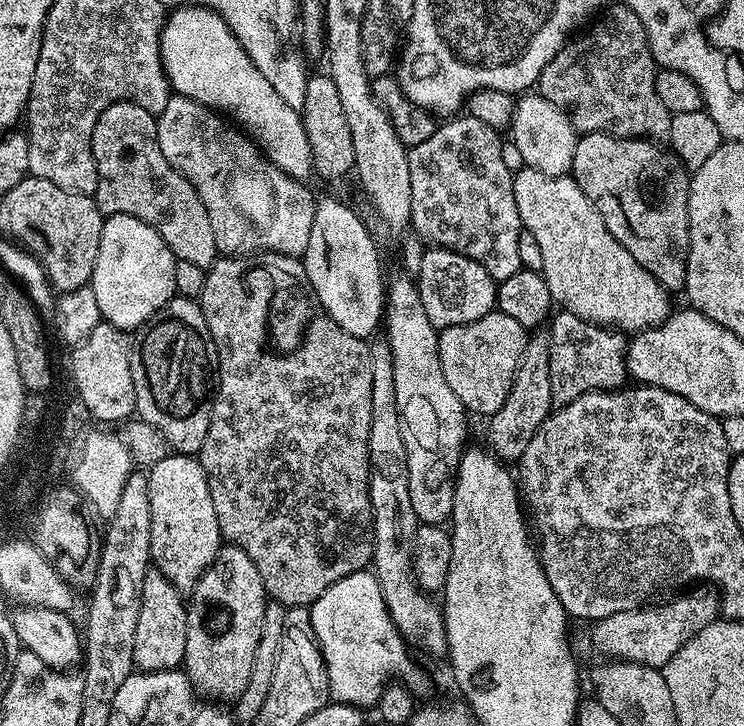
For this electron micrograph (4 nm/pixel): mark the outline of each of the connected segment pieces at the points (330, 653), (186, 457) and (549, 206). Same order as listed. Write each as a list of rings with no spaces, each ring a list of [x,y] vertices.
[[[375,571],[338,578],[326,594],[310,605],[310,622],[326,666],[328,695],[335,703],[368,710],[371,704],[379,705],[382,690],[393,678],[407,684],[416,694],[427,686],[423,670],[416,668],[413,653],[390,618]]]
[[[169,454],[146,472],[150,490],[150,554],[155,571],[161,572],[182,594],[191,593],[202,574],[214,562],[222,547],[218,514],[210,502],[210,486],[199,459],[192,454]]]
[[[527,166],[521,167],[521,169],[521,172],[517,171],[512,178],[514,202],[518,206],[518,214],[520,215],[520,223],[523,231],[534,234],[534,238],[538,242],[538,247],[542,249],[542,275],[546,282],[546,286],[550,290],[553,301],[555,301],[563,311],[574,314],[578,318],[588,320],[592,324],[603,324],[613,330],[619,330],[624,334],[635,334],[637,332],[646,331],[648,328],[663,323],[670,315],[670,308],[668,308],[668,296],[670,296],[669,289],[663,288],[662,285],[632,257],[630,250],[626,250],[622,246],[622,242],[618,242],[614,238],[614,234],[610,234],[610,230],[606,230],[606,222],[602,222],[602,214],[598,214],[594,202],[590,202],[590,198],[586,198],[586,194],[582,194],[578,182],[572,179],[571,175],[547,176],[546,174],[542,174],[538,170],[534,170]]]

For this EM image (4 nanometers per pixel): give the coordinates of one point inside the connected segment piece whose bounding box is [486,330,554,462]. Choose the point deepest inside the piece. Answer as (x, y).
(509, 430)

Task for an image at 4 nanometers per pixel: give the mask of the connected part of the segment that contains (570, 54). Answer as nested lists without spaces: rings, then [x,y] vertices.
[[[616,2],[613,8],[605,7],[587,28],[588,32],[569,39],[558,50],[558,54],[554,54],[550,62],[546,62],[546,70],[542,70],[538,81],[539,95],[545,96],[550,102],[554,102],[554,106],[558,106],[558,110],[565,112],[577,133],[601,132],[618,138],[667,141],[673,114],[666,110],[666,106],[662,106],[658,90],[654,90],[658,65],[652,56],[648,35],[638,14],[634,14],[634,10],[630,10],[623,2]]]

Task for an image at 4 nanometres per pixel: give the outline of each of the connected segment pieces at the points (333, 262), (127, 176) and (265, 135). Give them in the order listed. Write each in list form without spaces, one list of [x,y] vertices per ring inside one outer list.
[[[316,200],[314,226],[310,226],[310,246],[306,246],[302,263],[316,291],[318,302],[346,330],[361,338],[375,337],[384,318],[386,276],[380,273],[380,252],[368,228],[352,208],[340,200]]]
[[[119,100],[94,122],[92,153],[98,170],[96,205],[104,217],[114,214],[130,214],[146,222],[166,242],[177,260],[192,262],[209,269],[218,259],[214,229],[210,226],[210,214],[202,206],[202,198],[190,186],[190,182],[162,154],[162,146],[156,141],[156,116],[150,110],[142,110],[129,100]]]
[[[192,2],[189,8],[178,9],[173,16],[171,13],[160,31],[160,57],[171,91],[175,95],[188,96],[199,104],[227,114],[247,133],[261,153],[268,157],[268,161],[293,176],[295,180],[304,182],[307,181],[308,175],[313,175],[312,156],[309,154],[309,142],[301,113],[286,106],[286,102],[282,102],[280,95],[275,92],[274,86],[270,86],[270,82],[262,78],[262,70],[254,66],[250,54],[242,50],[238,38],[234,38],[230,26],[226,26],[226,22],[218,13],[213,12],[211,8],[202,8],[196,2]]]

